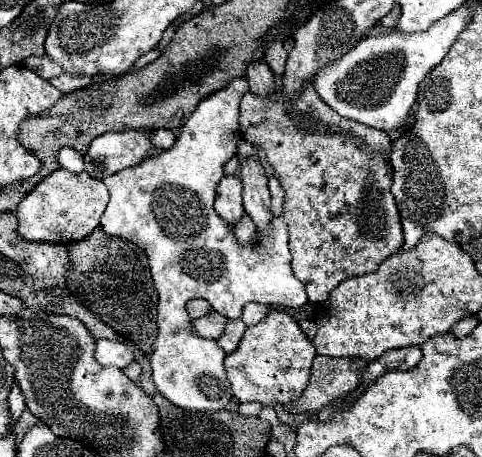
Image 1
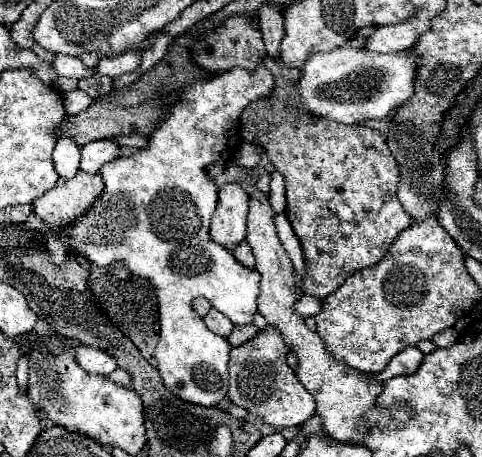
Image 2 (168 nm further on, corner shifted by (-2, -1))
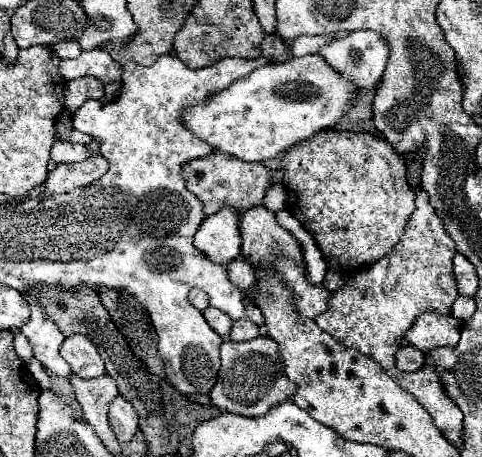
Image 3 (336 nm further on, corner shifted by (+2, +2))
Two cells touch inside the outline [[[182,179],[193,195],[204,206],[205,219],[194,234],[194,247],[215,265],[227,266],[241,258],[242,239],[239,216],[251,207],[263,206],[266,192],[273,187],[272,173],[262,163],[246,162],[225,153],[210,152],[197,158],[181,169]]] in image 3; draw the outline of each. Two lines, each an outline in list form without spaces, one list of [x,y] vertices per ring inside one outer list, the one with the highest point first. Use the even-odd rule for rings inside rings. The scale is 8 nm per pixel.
[[[219,152],[187,161],[181,169],[181,176],[188,191],[204,206],[205,217],[214,215],[221,207],[231,207],[241,215],[251,207],[263,206],[266,192],[273,187],[272,173],[262,163],[242,161]]]
[[[221,207],[214,215],[205,217],[194,234],[195,249],[215,265],[227,266],[241,258],[239,216],[231,207]]]

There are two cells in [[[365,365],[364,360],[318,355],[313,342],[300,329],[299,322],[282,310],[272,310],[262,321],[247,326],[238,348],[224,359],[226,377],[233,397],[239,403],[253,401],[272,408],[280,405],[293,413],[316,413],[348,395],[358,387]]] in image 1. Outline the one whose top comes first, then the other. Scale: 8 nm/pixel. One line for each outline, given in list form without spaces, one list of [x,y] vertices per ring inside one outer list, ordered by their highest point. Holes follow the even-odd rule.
[[[282,310],[270,311],[262,321],[247,326],[238,348],[224,359],[233,397],[239,403],[253,401],[262,407],[272,408],[280,405],[292,411],[293,403],[303,395],[316,355],[313,342],[300,329],[294,316]]]
[[[317,354],[303,395],[293,403],[292,412],[316,413],[333,401],[348,395],[358,387],[359,377],[362,377],[365,365],[367,362],[364,360]]]

